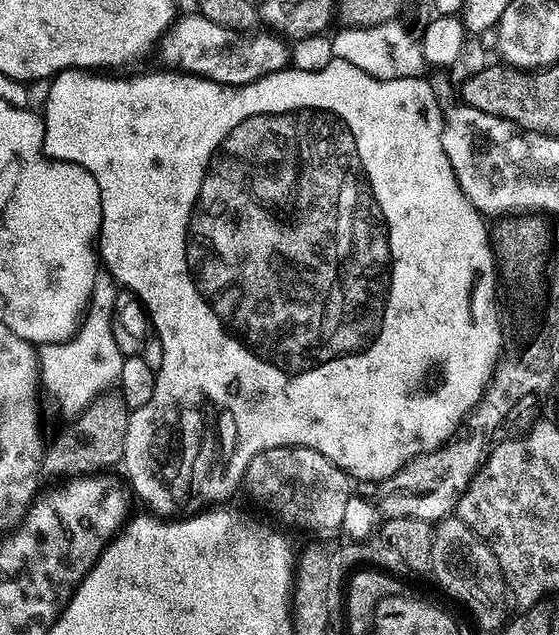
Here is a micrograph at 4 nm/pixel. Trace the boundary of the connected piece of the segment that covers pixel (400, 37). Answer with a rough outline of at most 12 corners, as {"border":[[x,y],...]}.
{"border":[[395,20],[348,26],[333,57],[380,81],[420,78],[422,43]]}

